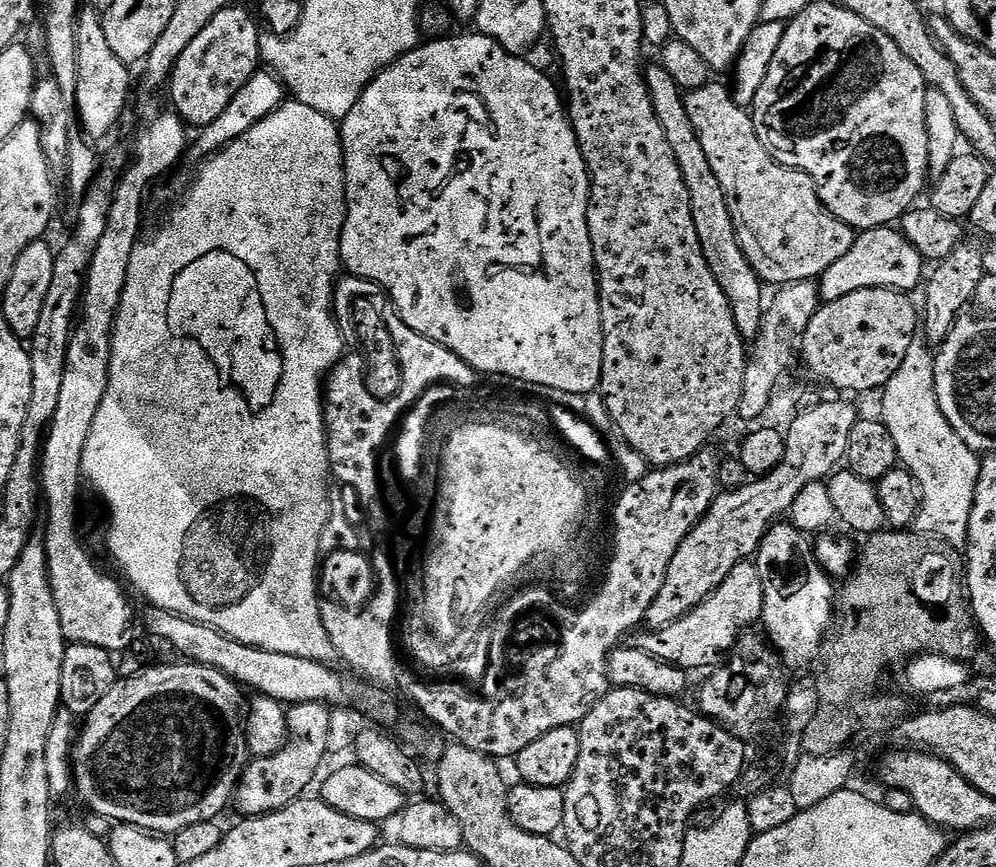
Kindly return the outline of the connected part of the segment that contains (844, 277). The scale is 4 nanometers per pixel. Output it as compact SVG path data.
M892 226L866 228L857 235L854 246L830 266L818 278L820 299L825 304L854 290L874 290L875 288L893 288L896 292L915 293L921 287L926 276L926 261L915 246L905 238L903 232Z

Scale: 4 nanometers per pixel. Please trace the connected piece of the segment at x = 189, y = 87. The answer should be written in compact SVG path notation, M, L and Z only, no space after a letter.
M229 6L214 14L214 18L182 50L182 54L172 67L170 85L172 84L172 104L177 116L185 125L193 129L205 128L230 103L230 98L250 82L250 78L261 67L260 37L262 29L256 25L257 17L244 8Z

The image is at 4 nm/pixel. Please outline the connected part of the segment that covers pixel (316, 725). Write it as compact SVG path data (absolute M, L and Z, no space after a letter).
M294 704L287 709L288 713L288 738L274 754L255 757L254 774L269 772L272 778L272 806L276 812L288 804L301 799L304 792L312 784L316 771L320 768L324 756L328 752L328 736L334 724L332 720L333 709L323 704Z

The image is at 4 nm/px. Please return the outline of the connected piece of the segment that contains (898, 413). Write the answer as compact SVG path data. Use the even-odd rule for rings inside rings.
M918 328L911 340L906 358L884 385L881 423L894 439L897 459L917 481L921 493L915 529L947 541L954 548L968 540L970 510L980 473L979 455L966 446L946 422L934 390L935 355L925 332Z

